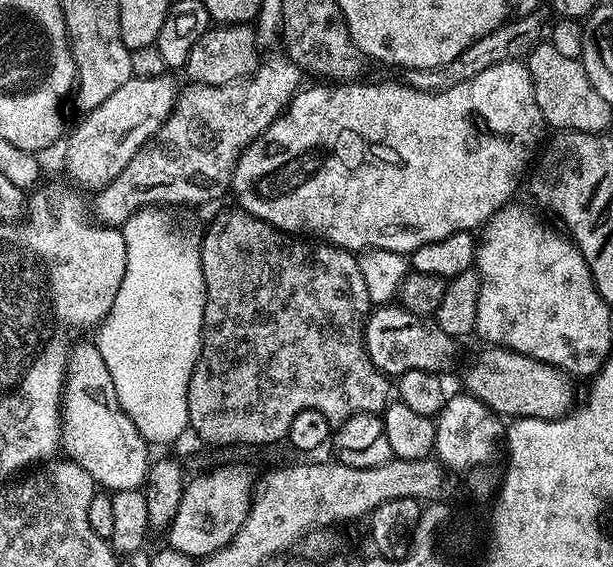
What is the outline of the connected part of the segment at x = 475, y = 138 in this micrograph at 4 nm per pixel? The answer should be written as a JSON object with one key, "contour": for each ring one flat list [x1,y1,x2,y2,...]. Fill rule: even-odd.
{"contour":[[522,62,496,64,488,68,488,72,480,72,480,76,464,80,464,84,433,92,417,90,407,86,402,80,398,80,395,86,390,82,378,82,375,86,369,86,366,80,345,84,310,85,314,86,308,87,307,90,306,87,299,89,281,116,238,157,232,194,238,197,237,205,241,209,272,224,277,230,285,230,287,234,295,236,313,236,323,243,339,246,341,250,361,252,373,248,409,256,416,248,432,244,436,240,444,240,444,236,452,236,452,232,477,231,483,222,487,222,500,207,513,199,510,197,517,192,518,185,522,182,522,173,531,169,544,142,544,123,540,108,536,104,534,79,530,77,528,68]]}

